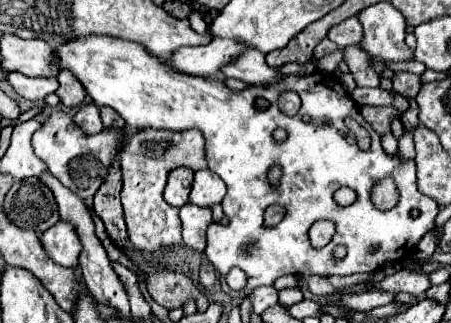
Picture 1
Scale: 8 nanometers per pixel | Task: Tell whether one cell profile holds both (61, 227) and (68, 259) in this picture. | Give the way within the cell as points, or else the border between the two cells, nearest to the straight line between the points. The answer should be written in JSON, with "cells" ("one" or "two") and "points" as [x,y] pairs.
{"cells":"one","points":[[69,252]]}

